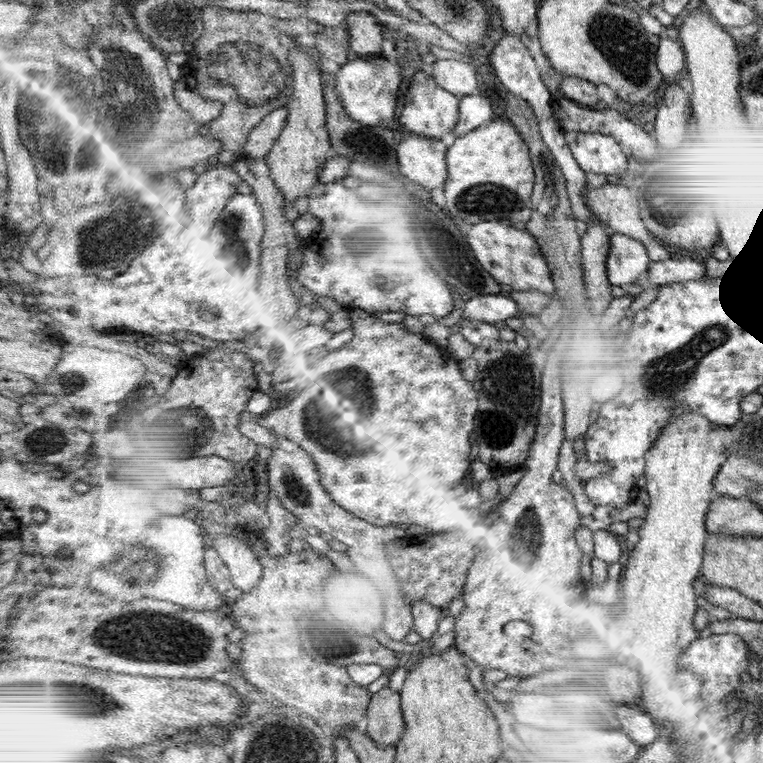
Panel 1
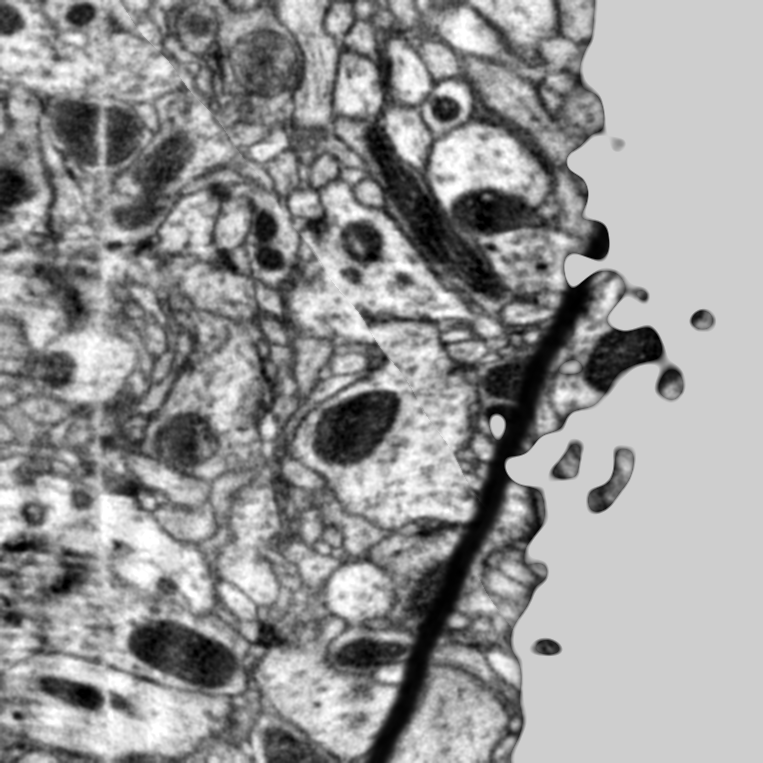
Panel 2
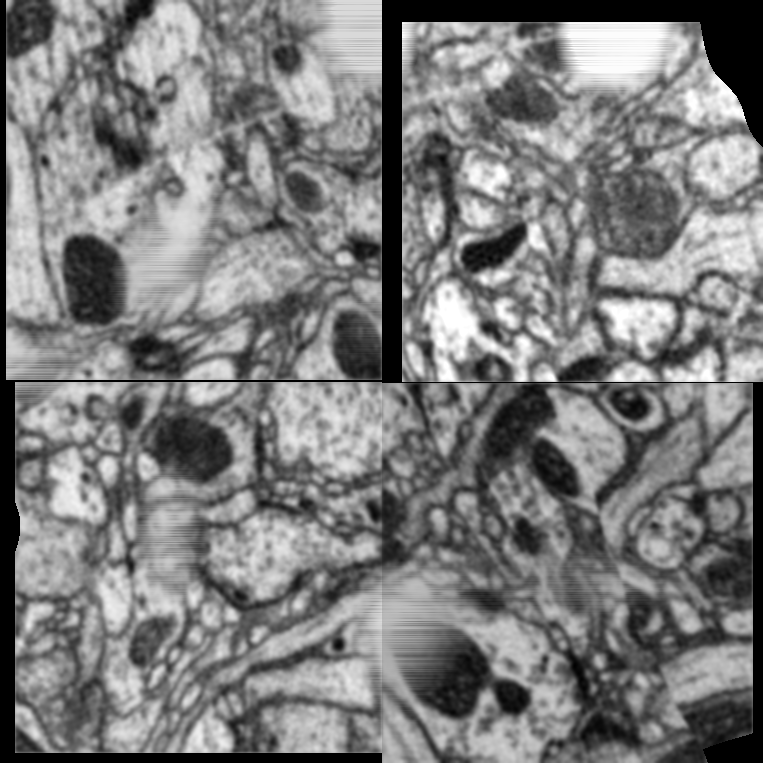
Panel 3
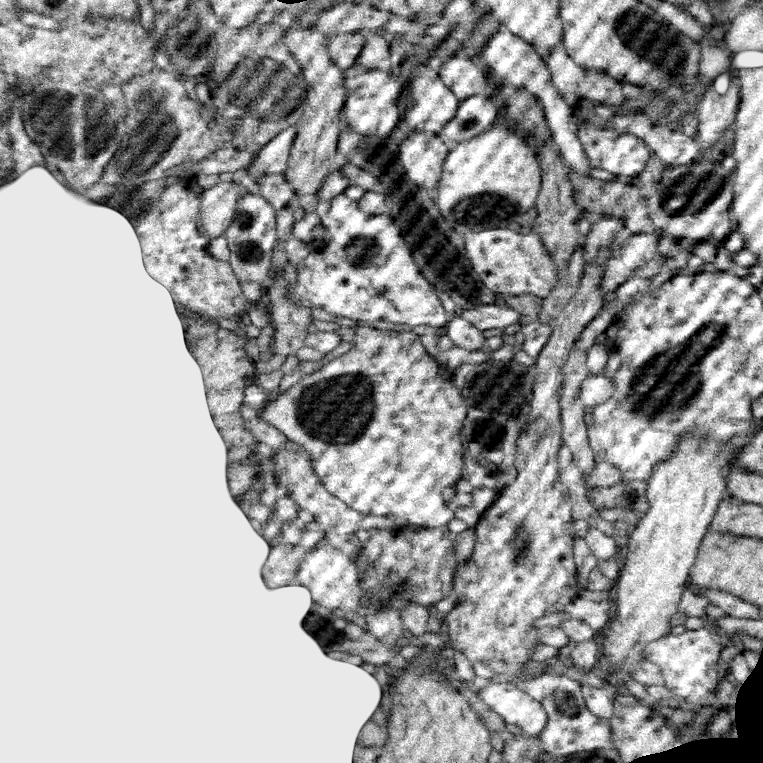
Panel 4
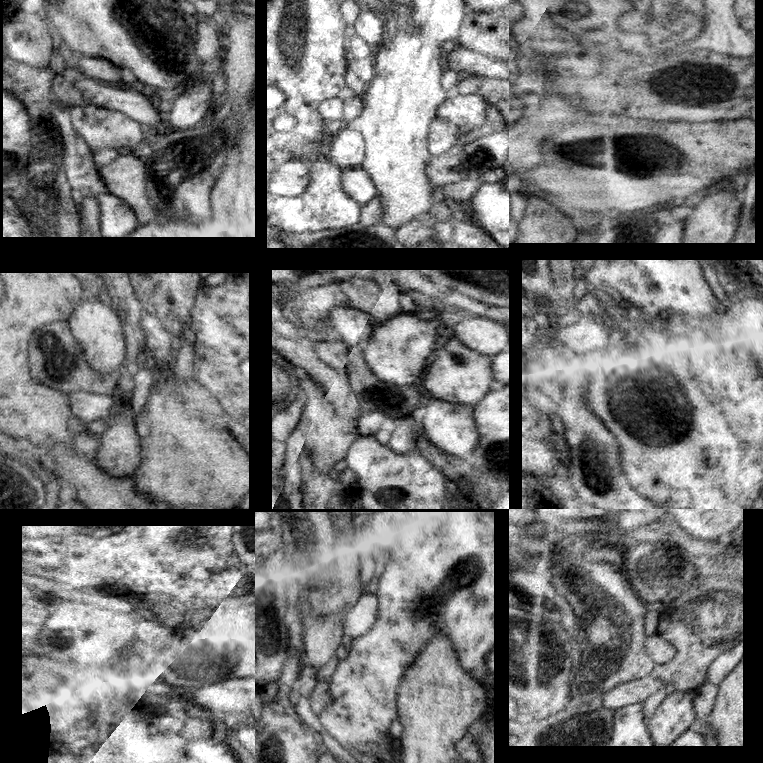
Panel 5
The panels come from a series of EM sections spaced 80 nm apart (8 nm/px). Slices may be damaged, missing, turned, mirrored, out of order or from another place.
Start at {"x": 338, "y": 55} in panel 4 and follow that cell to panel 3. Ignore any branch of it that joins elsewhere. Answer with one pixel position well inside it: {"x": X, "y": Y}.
{"x": 713, "y": 294}

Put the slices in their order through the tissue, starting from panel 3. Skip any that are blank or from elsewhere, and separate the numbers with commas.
3, 2, 4, 1, 5

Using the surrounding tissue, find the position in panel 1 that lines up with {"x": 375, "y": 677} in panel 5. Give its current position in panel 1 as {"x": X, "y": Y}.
{"x": 624, "y": 436}

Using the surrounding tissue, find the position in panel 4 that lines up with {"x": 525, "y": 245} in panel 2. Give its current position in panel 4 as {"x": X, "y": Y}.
{"x": 507, "y": 245}

